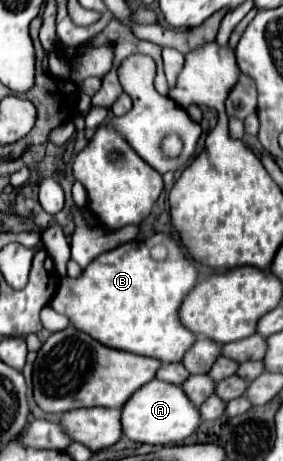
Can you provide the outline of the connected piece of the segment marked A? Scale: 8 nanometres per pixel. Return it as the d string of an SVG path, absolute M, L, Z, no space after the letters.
M149 381L127 401L127 405L121 409L121 421L123 421L123 433L137 443L147 445L179 445L193 433L197 433L201 425L201 413L199 407L195 407L189 397L185 395L181 385L173 385L167 381Z

